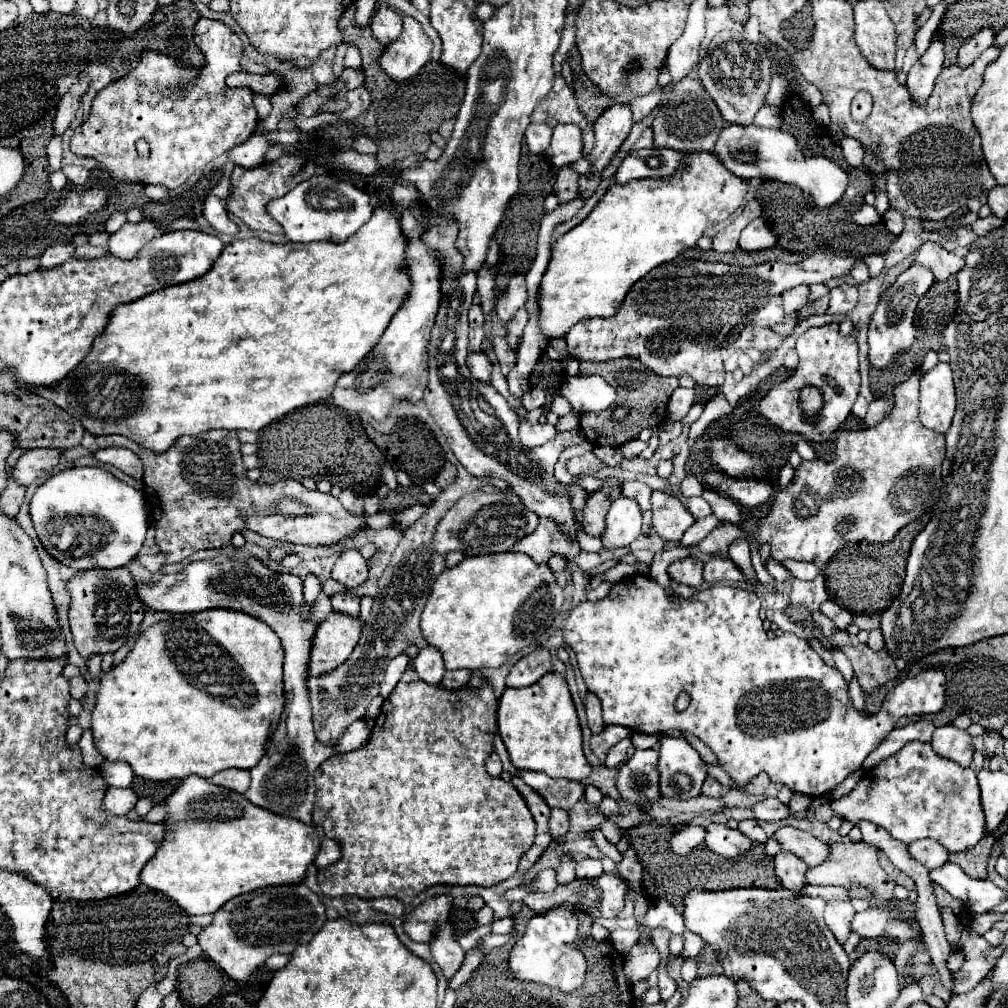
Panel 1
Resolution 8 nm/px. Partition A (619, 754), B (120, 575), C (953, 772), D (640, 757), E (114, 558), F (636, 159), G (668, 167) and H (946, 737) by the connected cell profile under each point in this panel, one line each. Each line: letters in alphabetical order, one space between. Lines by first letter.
A
B
C
D
E
F G
H

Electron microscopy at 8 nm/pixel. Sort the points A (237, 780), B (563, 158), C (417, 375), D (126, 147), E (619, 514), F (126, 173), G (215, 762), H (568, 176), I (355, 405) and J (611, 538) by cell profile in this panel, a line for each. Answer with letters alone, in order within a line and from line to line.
A
B
C I
D F
E J
G
H

